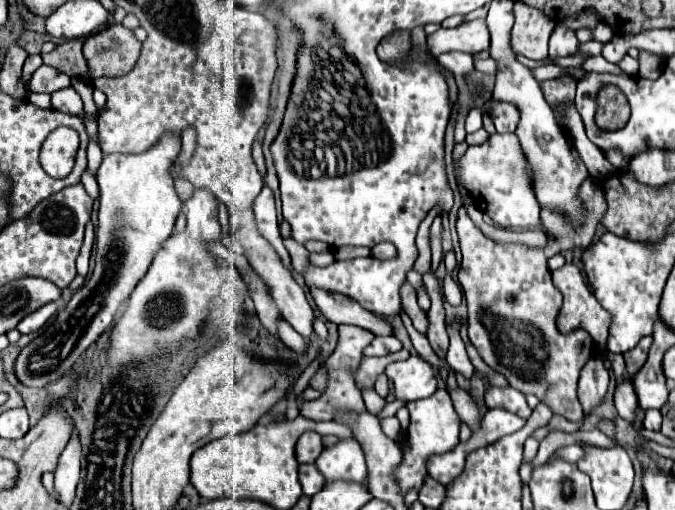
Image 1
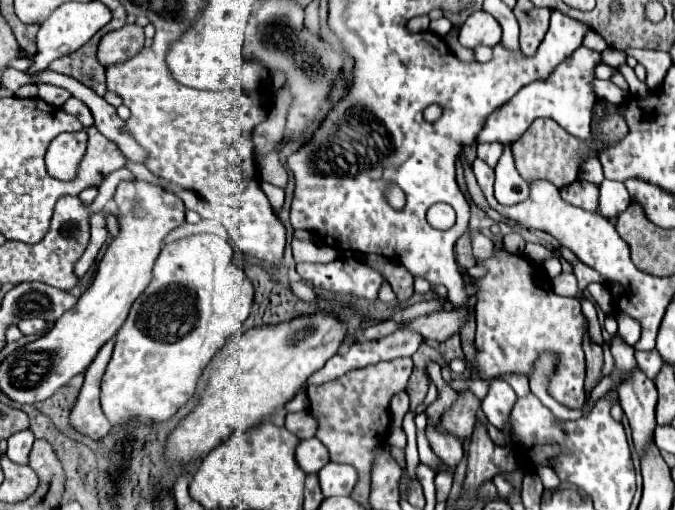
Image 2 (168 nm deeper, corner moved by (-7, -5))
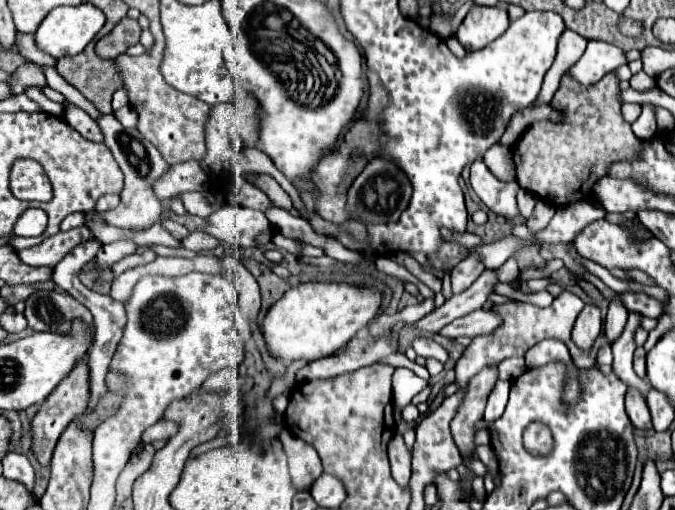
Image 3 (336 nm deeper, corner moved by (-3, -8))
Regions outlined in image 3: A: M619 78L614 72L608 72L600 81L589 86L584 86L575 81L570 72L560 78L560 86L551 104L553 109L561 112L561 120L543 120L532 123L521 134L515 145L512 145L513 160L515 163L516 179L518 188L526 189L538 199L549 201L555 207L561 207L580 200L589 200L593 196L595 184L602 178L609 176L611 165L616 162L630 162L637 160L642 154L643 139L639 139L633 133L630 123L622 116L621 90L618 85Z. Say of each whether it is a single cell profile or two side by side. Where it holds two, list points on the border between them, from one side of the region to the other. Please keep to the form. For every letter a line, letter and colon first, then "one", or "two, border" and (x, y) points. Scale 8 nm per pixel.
A: one

